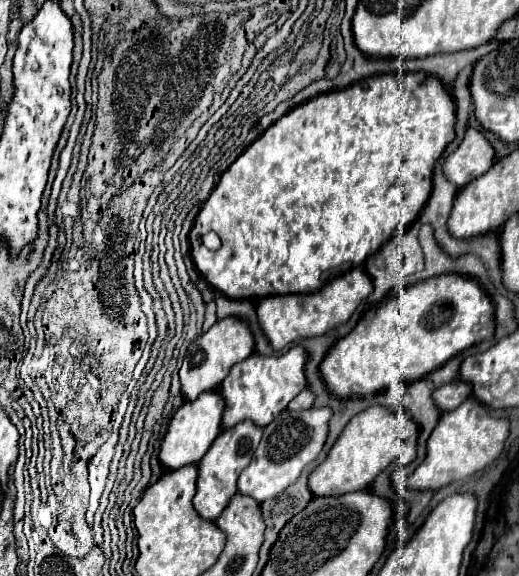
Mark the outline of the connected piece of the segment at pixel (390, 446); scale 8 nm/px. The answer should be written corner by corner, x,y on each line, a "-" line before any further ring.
369,406
349,420
325,462
321,462
309,476
309,488
315,496
341,496
357,490
367,490
373,480
389,466
411,464
417,456
417,424
403,410
385,406

